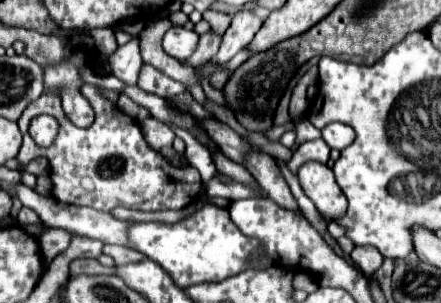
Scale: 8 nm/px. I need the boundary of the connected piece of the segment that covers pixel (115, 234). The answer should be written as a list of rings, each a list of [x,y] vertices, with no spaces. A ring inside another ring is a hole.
[[[18,186],[16,188],[16,198],[22,200],[24,206],[32,208],[44,226],[48,228],[64,228],[72,234],[80,234],[80,236],[86,236],[86,238],[94,238],[94,240],[100,240],[102,244],[118,244],[118,246],[126,246],[126,248],[132,248],[130,246],[130,238],[128,238],[128,222],[120,222],[116,218],[112,218],[110,214],[106,212],[98,212],[98,210],[92,210],[92,208],[80,208],[80,206],[68,206],[68,204],[62,204],[62,202],[54,202],[52,196],[40,196],[36,194],[32,188],[28,186]]]

